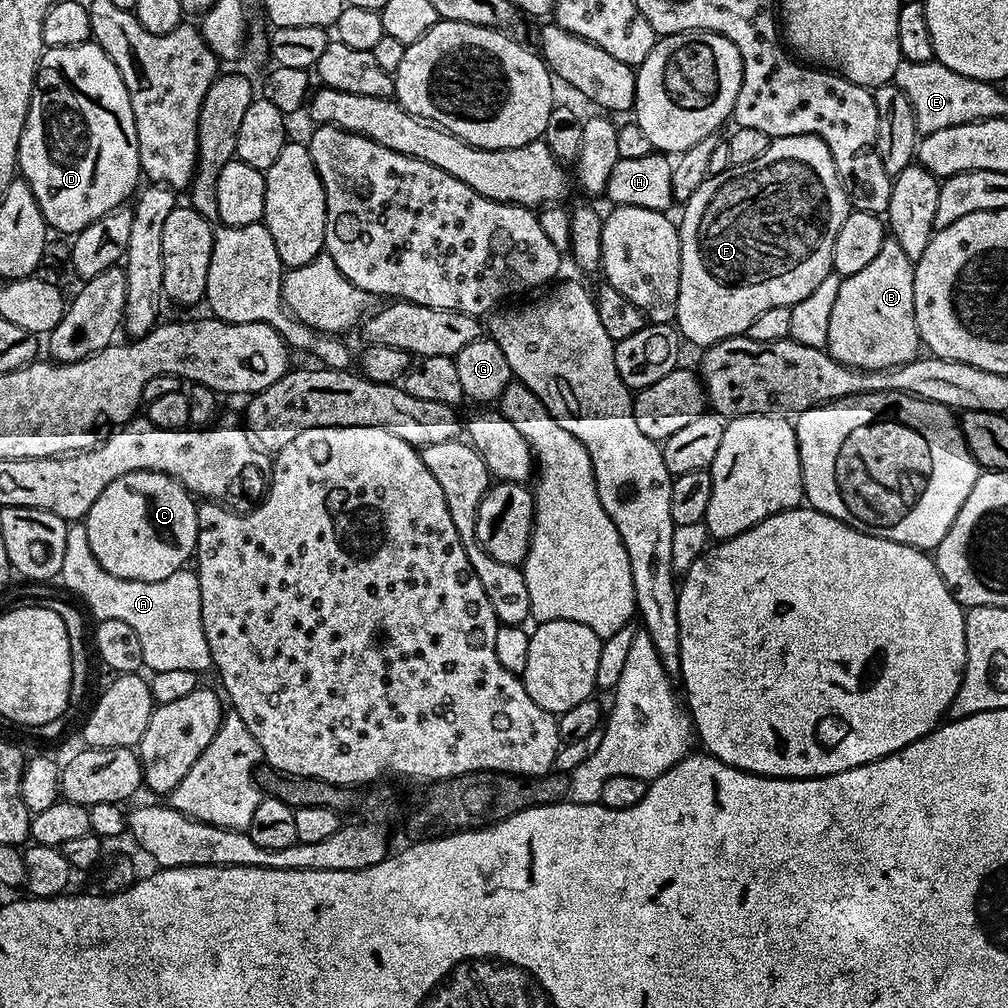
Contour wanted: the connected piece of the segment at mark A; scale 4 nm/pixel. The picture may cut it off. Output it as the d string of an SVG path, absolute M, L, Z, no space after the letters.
M72 522L68 524L66 555L62 557L59 579L84 599L83 607L89 613L92 611L97 621L118 618L118 622L126 622L136 631L142 642L145 669L152 672L190 670L203 674L212 668L210 646L202 626L202 594L195 571L181 570L158 582L114 578L114 574L102 570L98 558L94 558L87 527Z

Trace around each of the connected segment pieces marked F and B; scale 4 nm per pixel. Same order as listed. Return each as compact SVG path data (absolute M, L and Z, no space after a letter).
M777 136L773 139L772 145L761 154L759 158L754 158L754 162L746 162L745 164L734 164L727 168L722 174L717 176L709 176L708 179L702 182L702 186L698 186L698 190L694 190L694 194L683 205L684 217L678 220L680 230L680 285L678 286L678 306L676 307L676 318L674 321L675 327L678 329L681 337L685 341L688 340L692 344L700 344L699 346L707 346L709 344L717 344L731 336L743 336L747 333L750 322L754 322L754 318L758 318L758 314L763 314L765 310L770 310L773 306L786 306L791 308L793 304L802 302L802 298L806 298L806 294L811 294L812 291L819 286L822 278L826 278L829 272L833 271L832 255L834 254L834 238L838 238L838 230L842 230L842 222L846 222L850 205L848 203L848 195L844 192L842 182L838 178L838 170L834 166L834 158L830 154L830 150L826 146L826 142L822 142L822 138L817 136Z
M893 238L885 239L882 250L858 274L843 277L838 286L838 299L830 313L828 355L840 364L857 368L863 372L877 372L902 366L921 355L920 331L914 318L914 263Z

